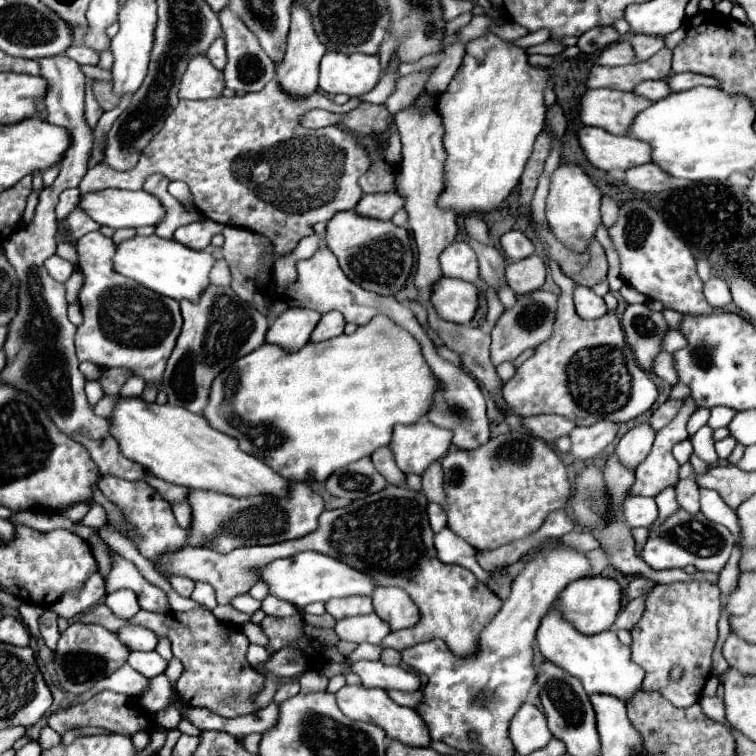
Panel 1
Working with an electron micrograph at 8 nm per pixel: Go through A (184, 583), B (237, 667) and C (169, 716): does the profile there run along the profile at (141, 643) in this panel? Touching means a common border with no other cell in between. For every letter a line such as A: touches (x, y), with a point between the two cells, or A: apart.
A: apart
B: touches (141, 626)
C: apart

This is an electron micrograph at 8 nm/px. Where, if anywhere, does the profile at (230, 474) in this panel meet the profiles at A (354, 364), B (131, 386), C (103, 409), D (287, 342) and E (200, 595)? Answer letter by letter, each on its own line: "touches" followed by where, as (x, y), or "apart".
A: touches (246, 451)
B: touches (129, 397)
C: touches (114, 407)
D: apart
E: apart

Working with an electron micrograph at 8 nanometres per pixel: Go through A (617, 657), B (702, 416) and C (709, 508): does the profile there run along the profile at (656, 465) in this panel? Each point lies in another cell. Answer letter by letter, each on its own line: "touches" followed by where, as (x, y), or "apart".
A: apart
B: touches (687, 422)
C: apart

